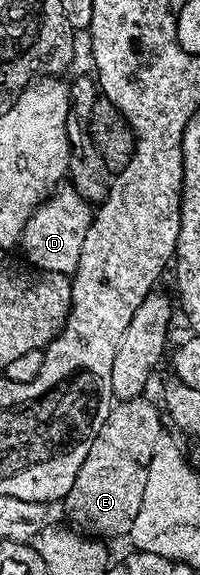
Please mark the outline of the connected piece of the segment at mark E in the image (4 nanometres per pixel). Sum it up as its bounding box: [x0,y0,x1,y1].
[61,395,163,538]

